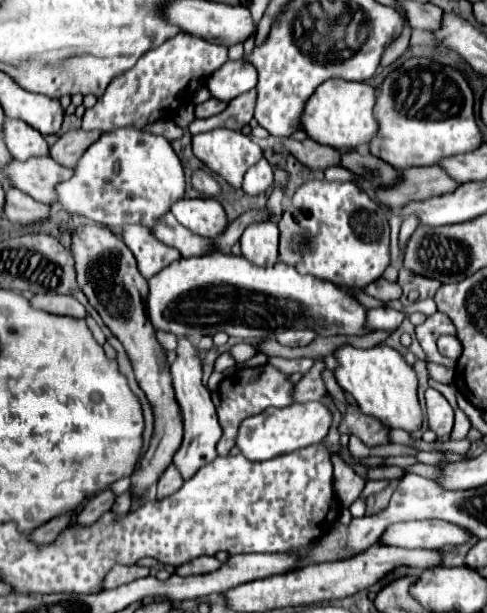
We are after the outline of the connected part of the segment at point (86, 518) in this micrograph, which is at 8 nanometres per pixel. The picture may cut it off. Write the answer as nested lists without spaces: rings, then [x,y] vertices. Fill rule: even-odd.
[[[107,489],[107,491],[103,491],[103,493],[95,495],[95,497],[93,497],[91,501],[87,501],[87,505],[79,511],[75,523],[81,525],[81,527],[85,527],[85,525],[93,525],[105,511],[111,509],[113,501],[115,501],[115,495],[111,493],[111,489]]]

